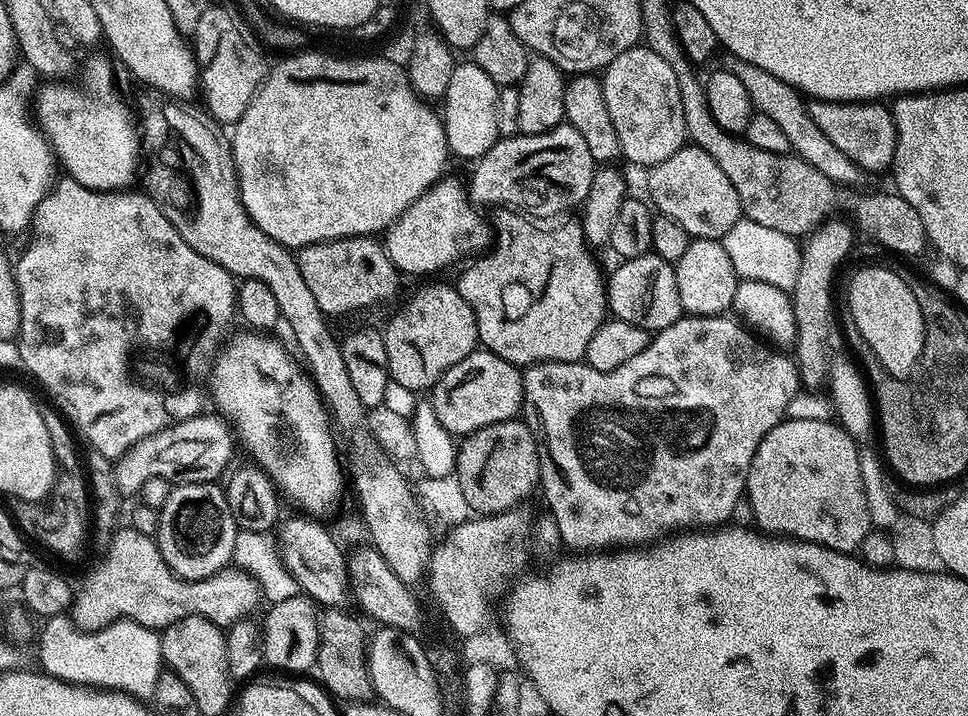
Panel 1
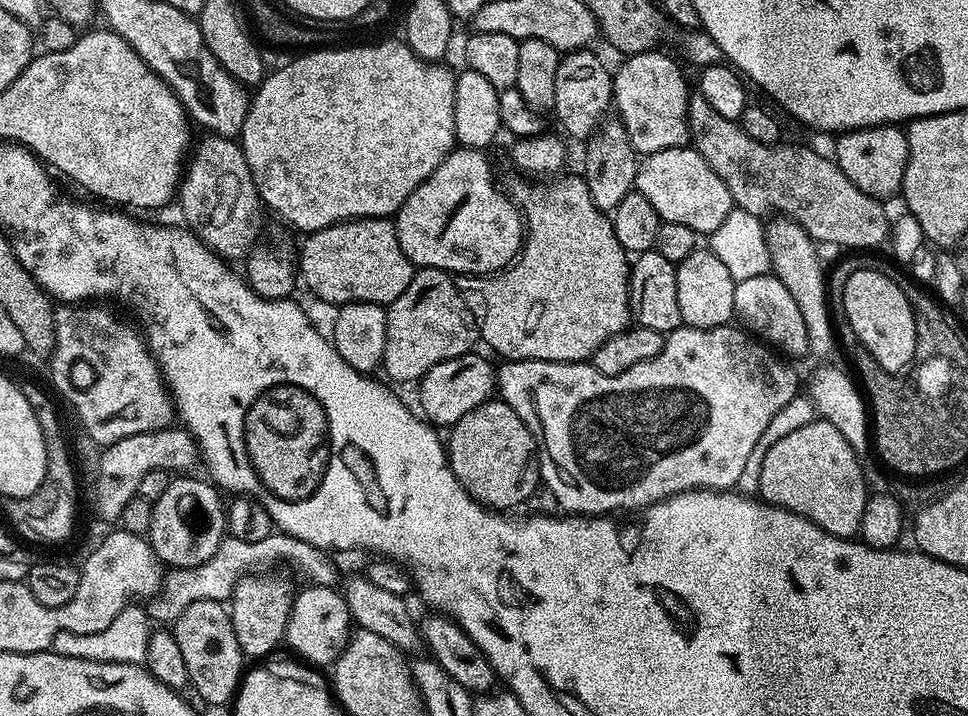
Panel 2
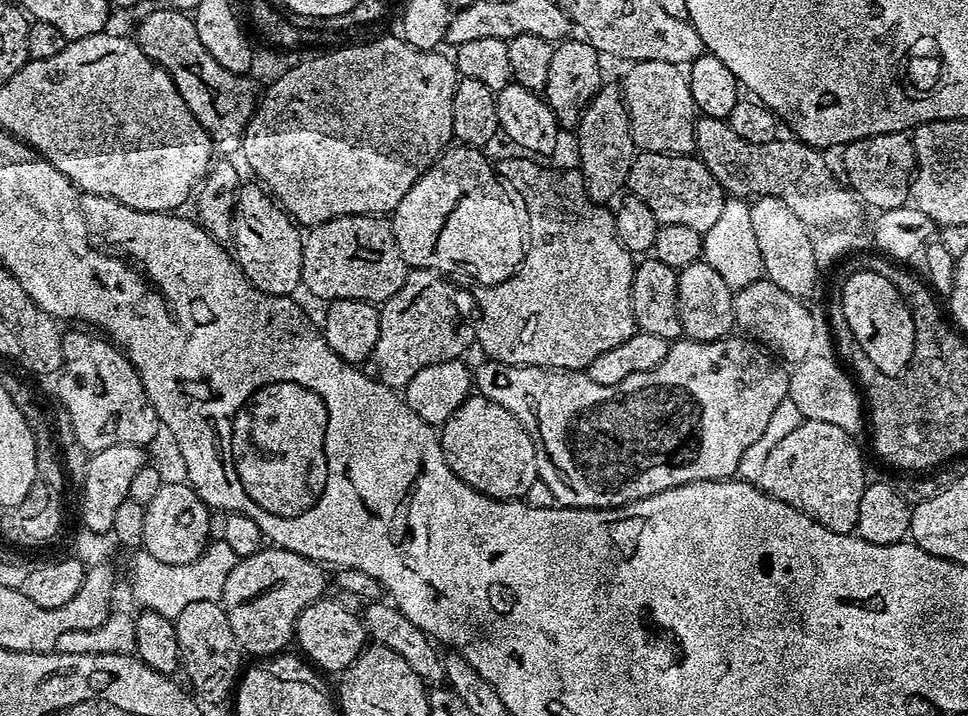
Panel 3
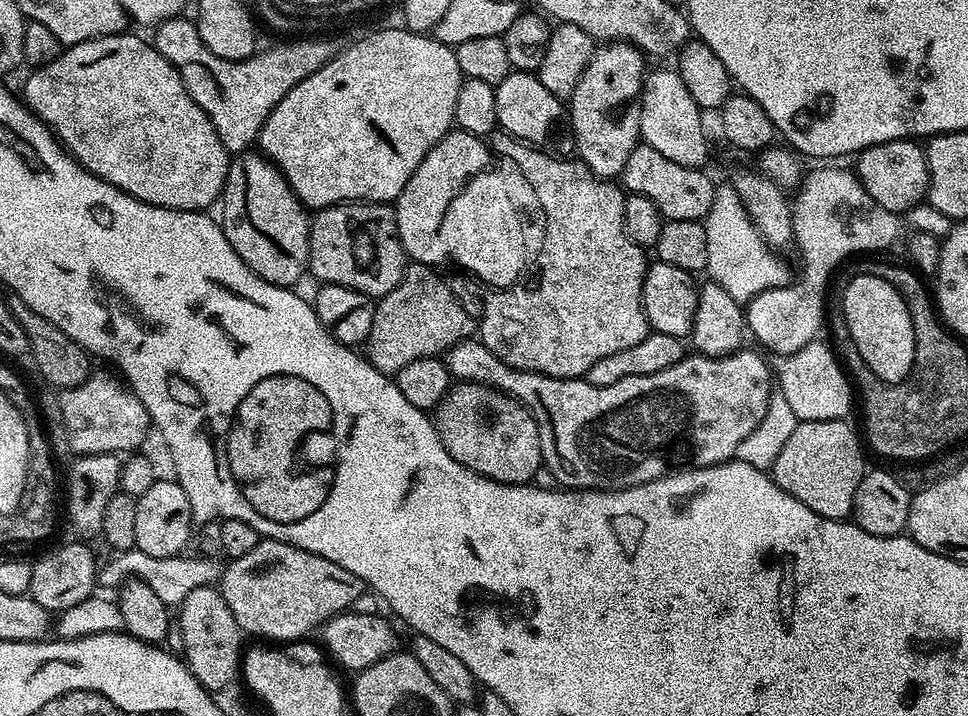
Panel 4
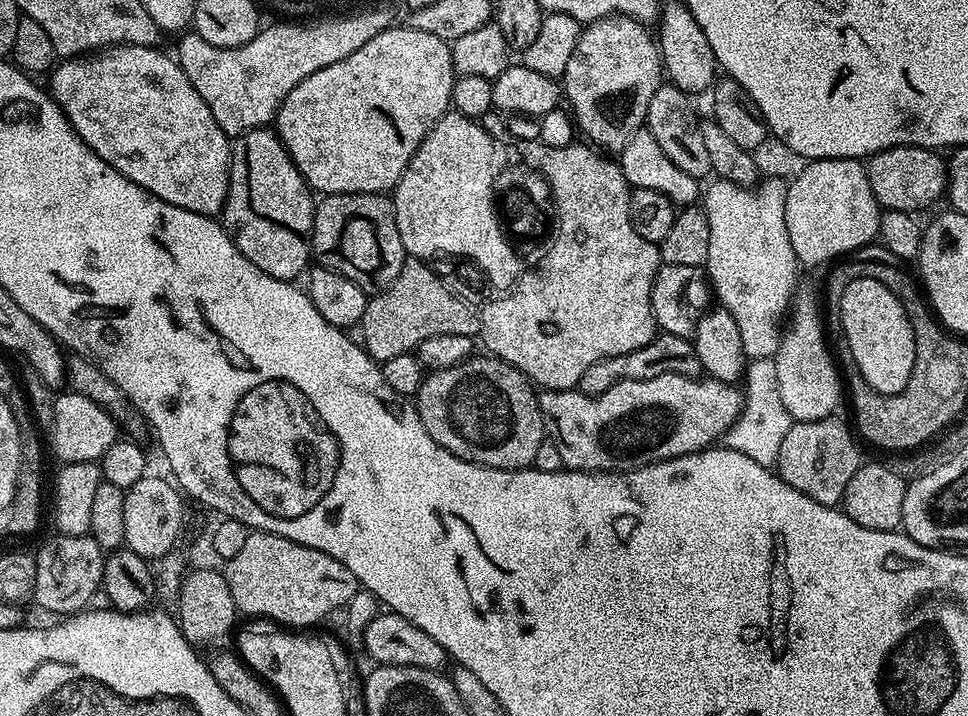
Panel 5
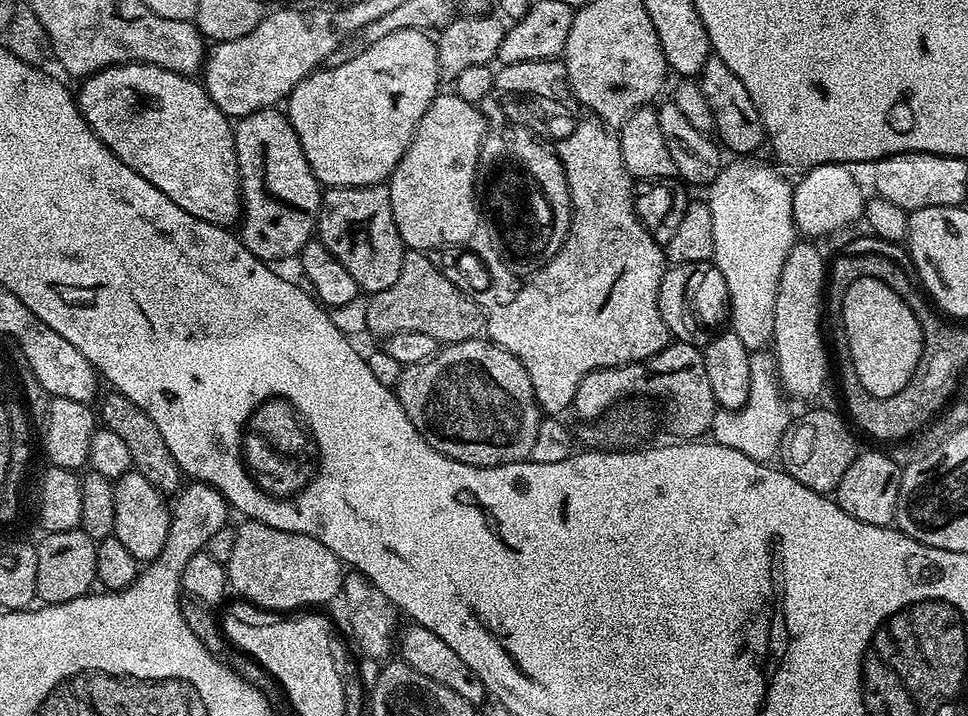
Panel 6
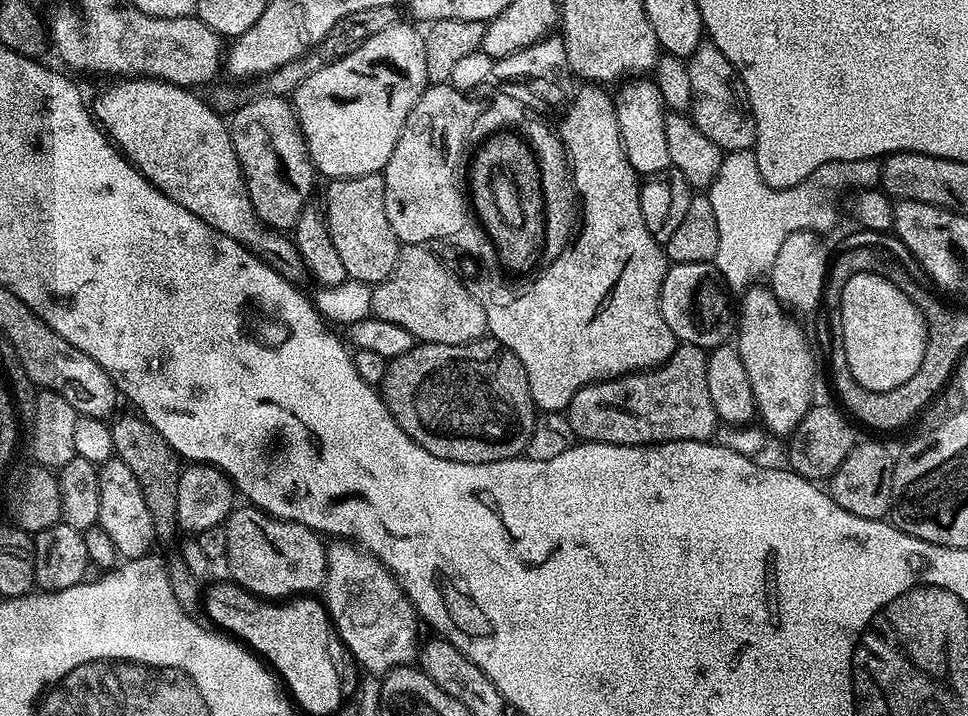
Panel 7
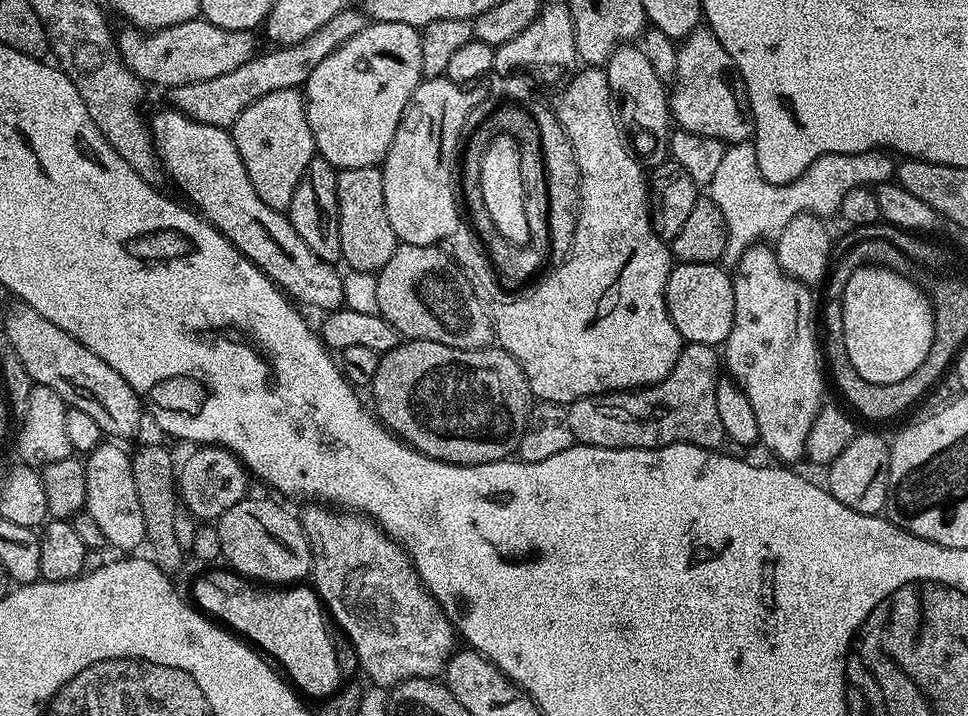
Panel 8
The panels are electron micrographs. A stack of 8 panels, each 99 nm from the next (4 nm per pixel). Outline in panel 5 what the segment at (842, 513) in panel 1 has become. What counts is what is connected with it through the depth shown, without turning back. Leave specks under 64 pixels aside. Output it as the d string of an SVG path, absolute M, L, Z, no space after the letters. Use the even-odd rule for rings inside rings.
M836 419L793 422L782 441L774 465L778 475L794 486L794 490L806 494L806 498L814 498L814 502L833 506L843 501L846 486L850 486L850 478L854 478L862 463L853 429L849 425L848 429L842 421Z

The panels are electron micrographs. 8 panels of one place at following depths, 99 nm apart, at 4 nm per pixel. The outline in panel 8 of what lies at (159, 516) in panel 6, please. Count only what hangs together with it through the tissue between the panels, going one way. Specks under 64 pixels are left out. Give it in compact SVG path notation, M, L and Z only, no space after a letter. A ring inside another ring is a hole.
M101 442L92 452L87 453L84 460L86 472L86 498L84 508L98 522L102 529L105 541L113 549L121 548L128 552L145 543L144 519L138 502L138 490L134 486L134 474L132 473L132 456L124 453L119 448L119 443Z

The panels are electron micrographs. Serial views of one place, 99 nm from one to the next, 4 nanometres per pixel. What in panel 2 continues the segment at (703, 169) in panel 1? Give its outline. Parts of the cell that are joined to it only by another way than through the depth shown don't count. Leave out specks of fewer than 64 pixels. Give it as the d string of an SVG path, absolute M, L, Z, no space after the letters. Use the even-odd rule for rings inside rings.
M691 146L647 153L639 161L636 169L635 191L640 192L642 198L650 202L650 206L654 206L663 223L690 226L690 230L694 230L697 234L711 234L714 230L718 230L718 226L726 222L726 214L730 214L734 207L730 190L726 190L726 182L722 182L722 178L718 178L718 174L710 170L706 158L702 158L702 154L698 154Z

